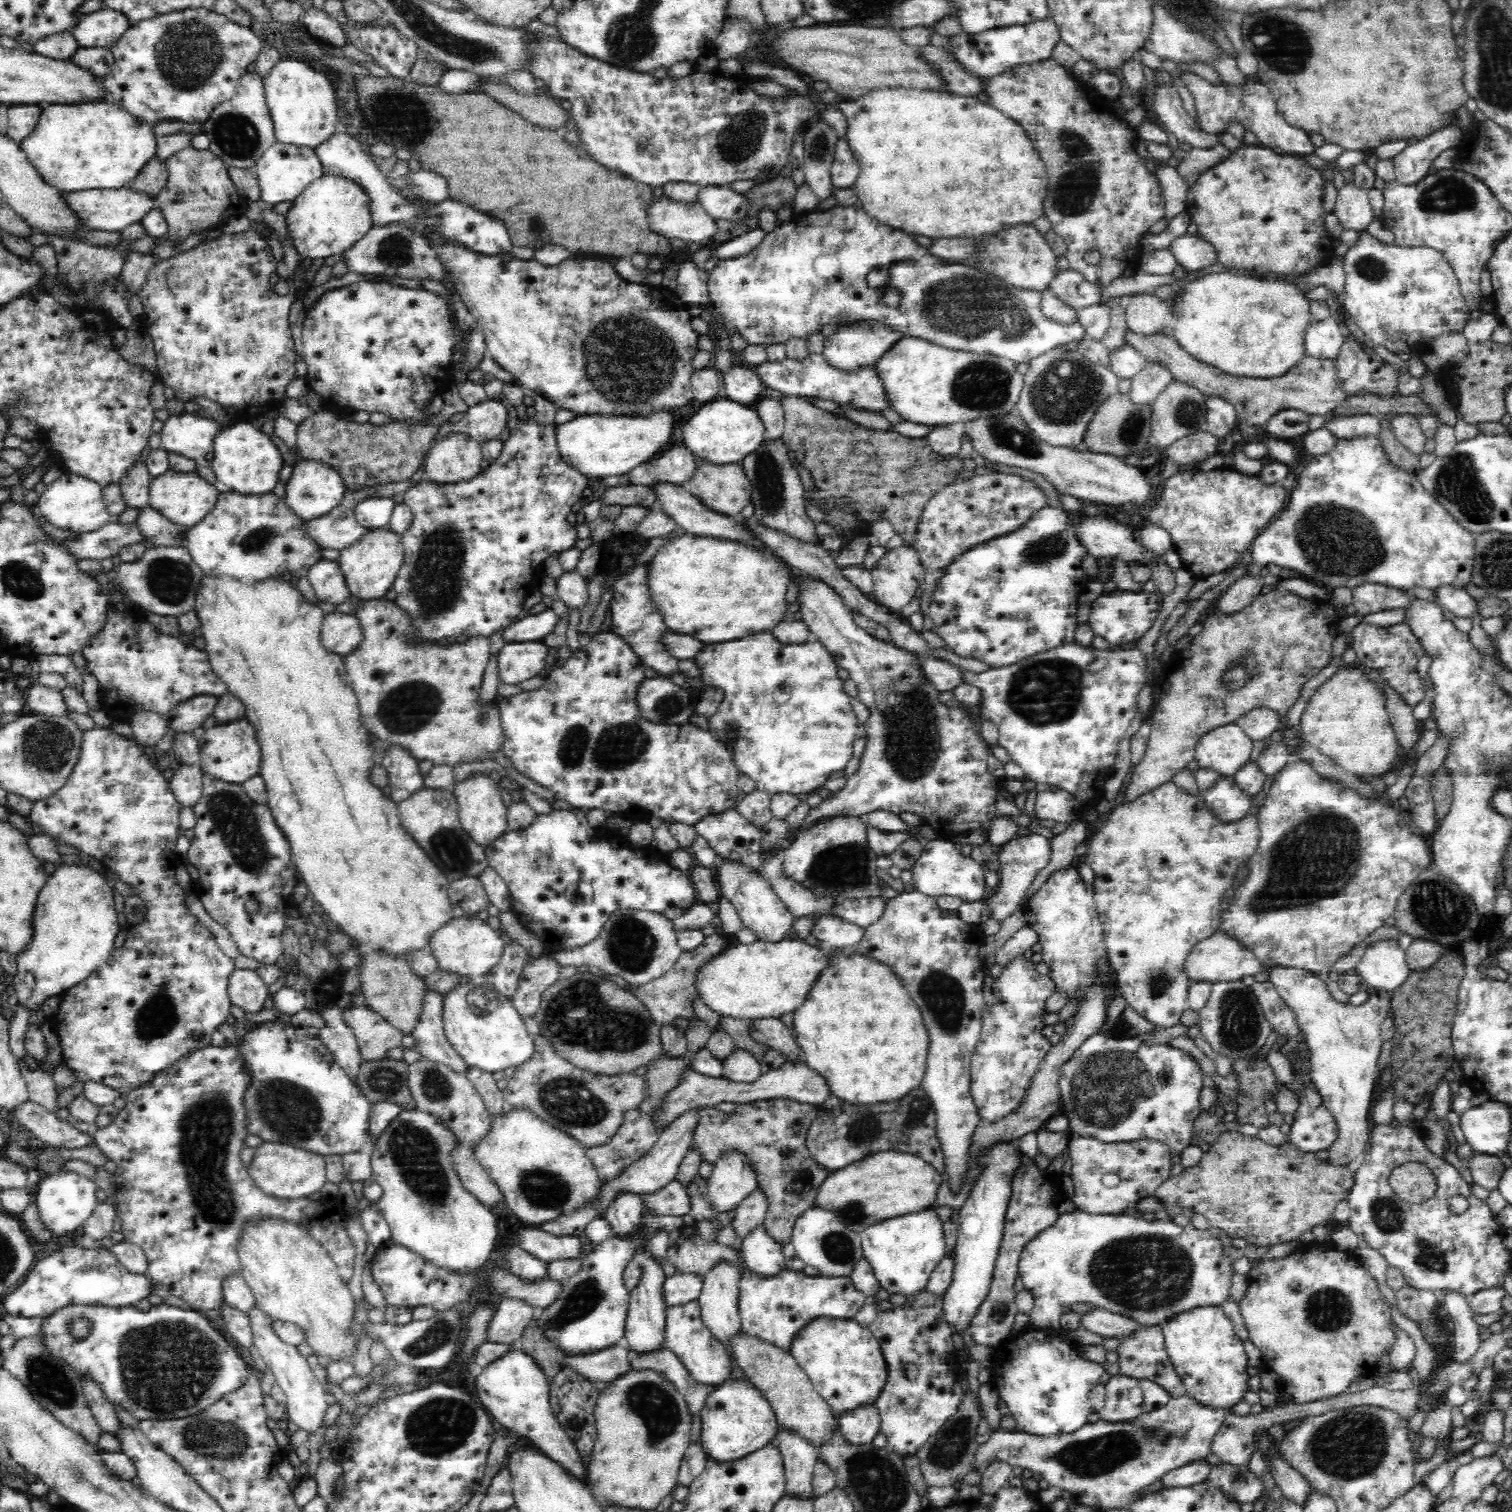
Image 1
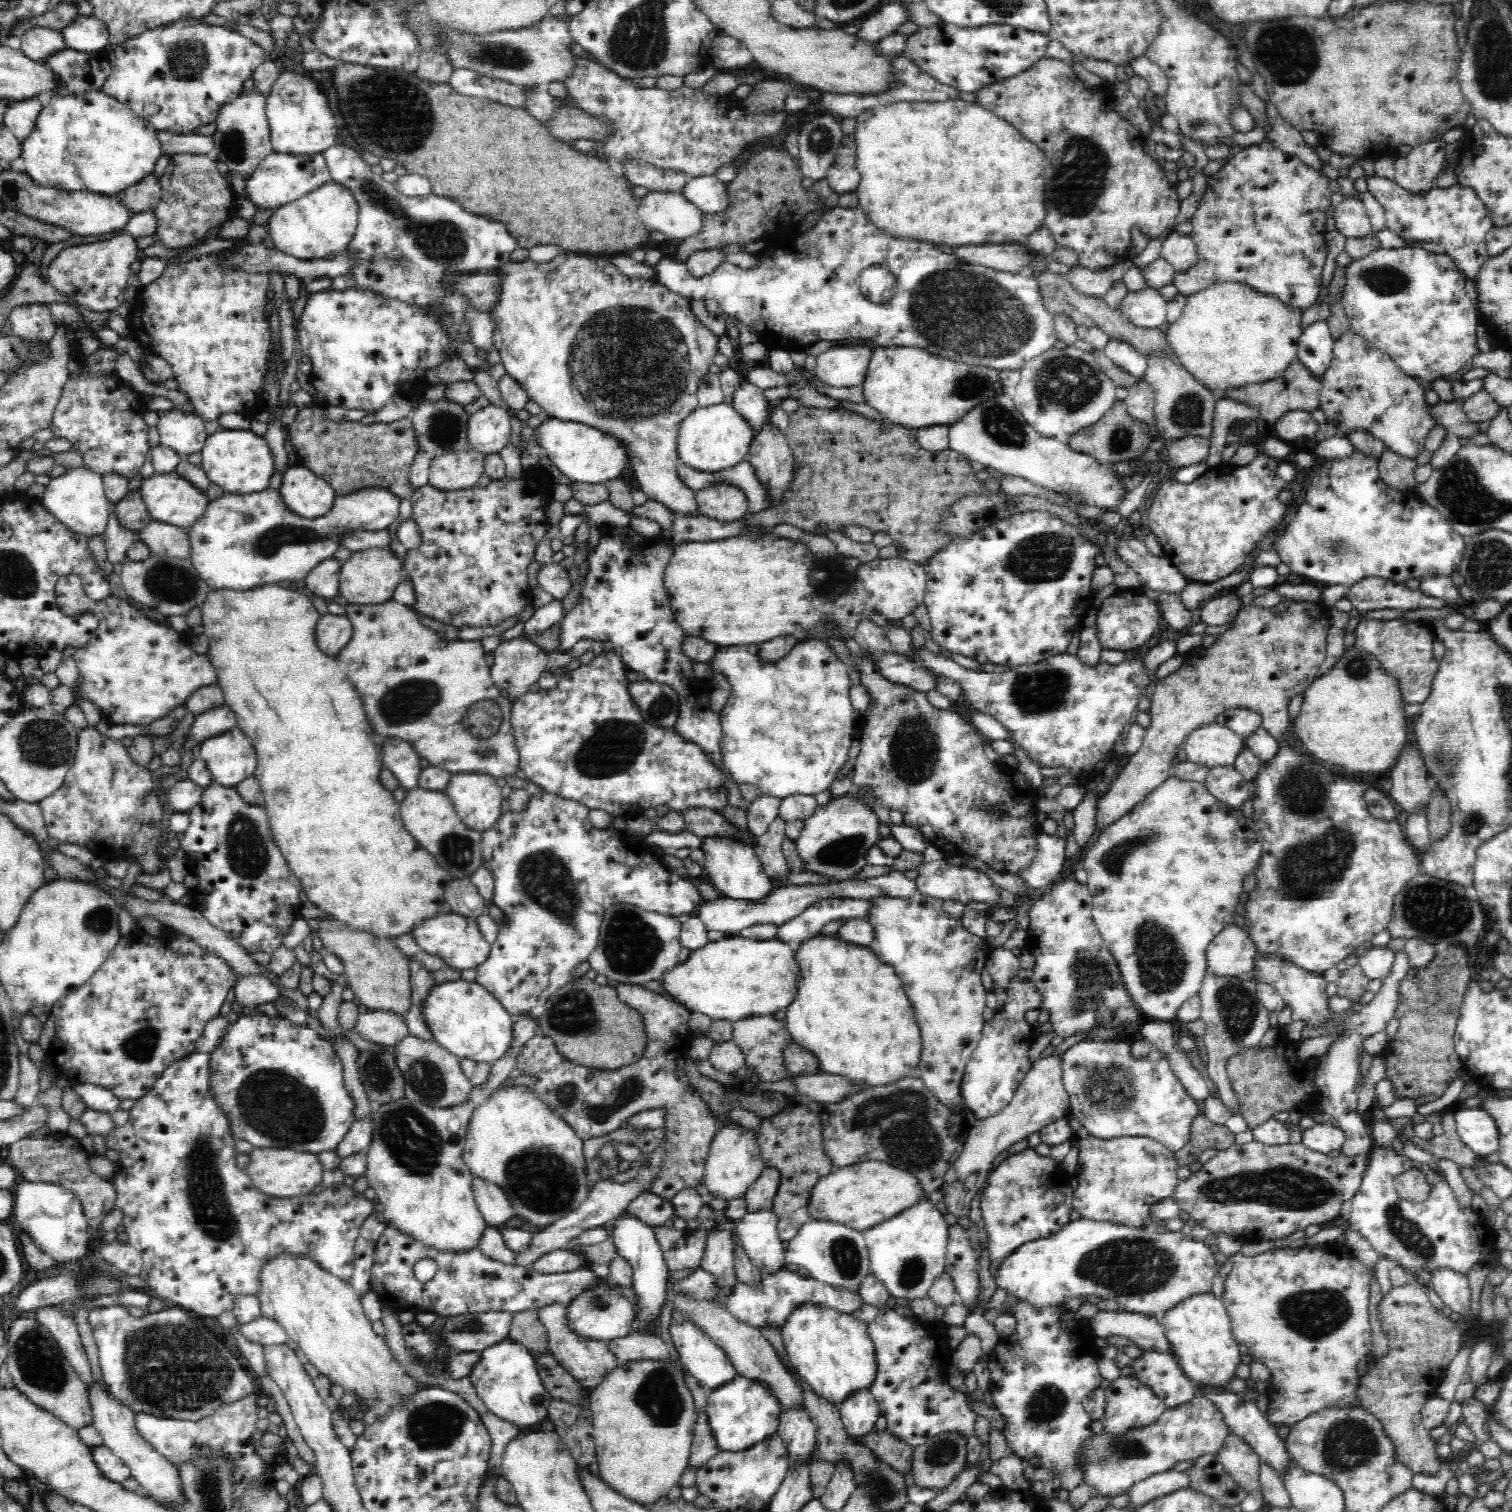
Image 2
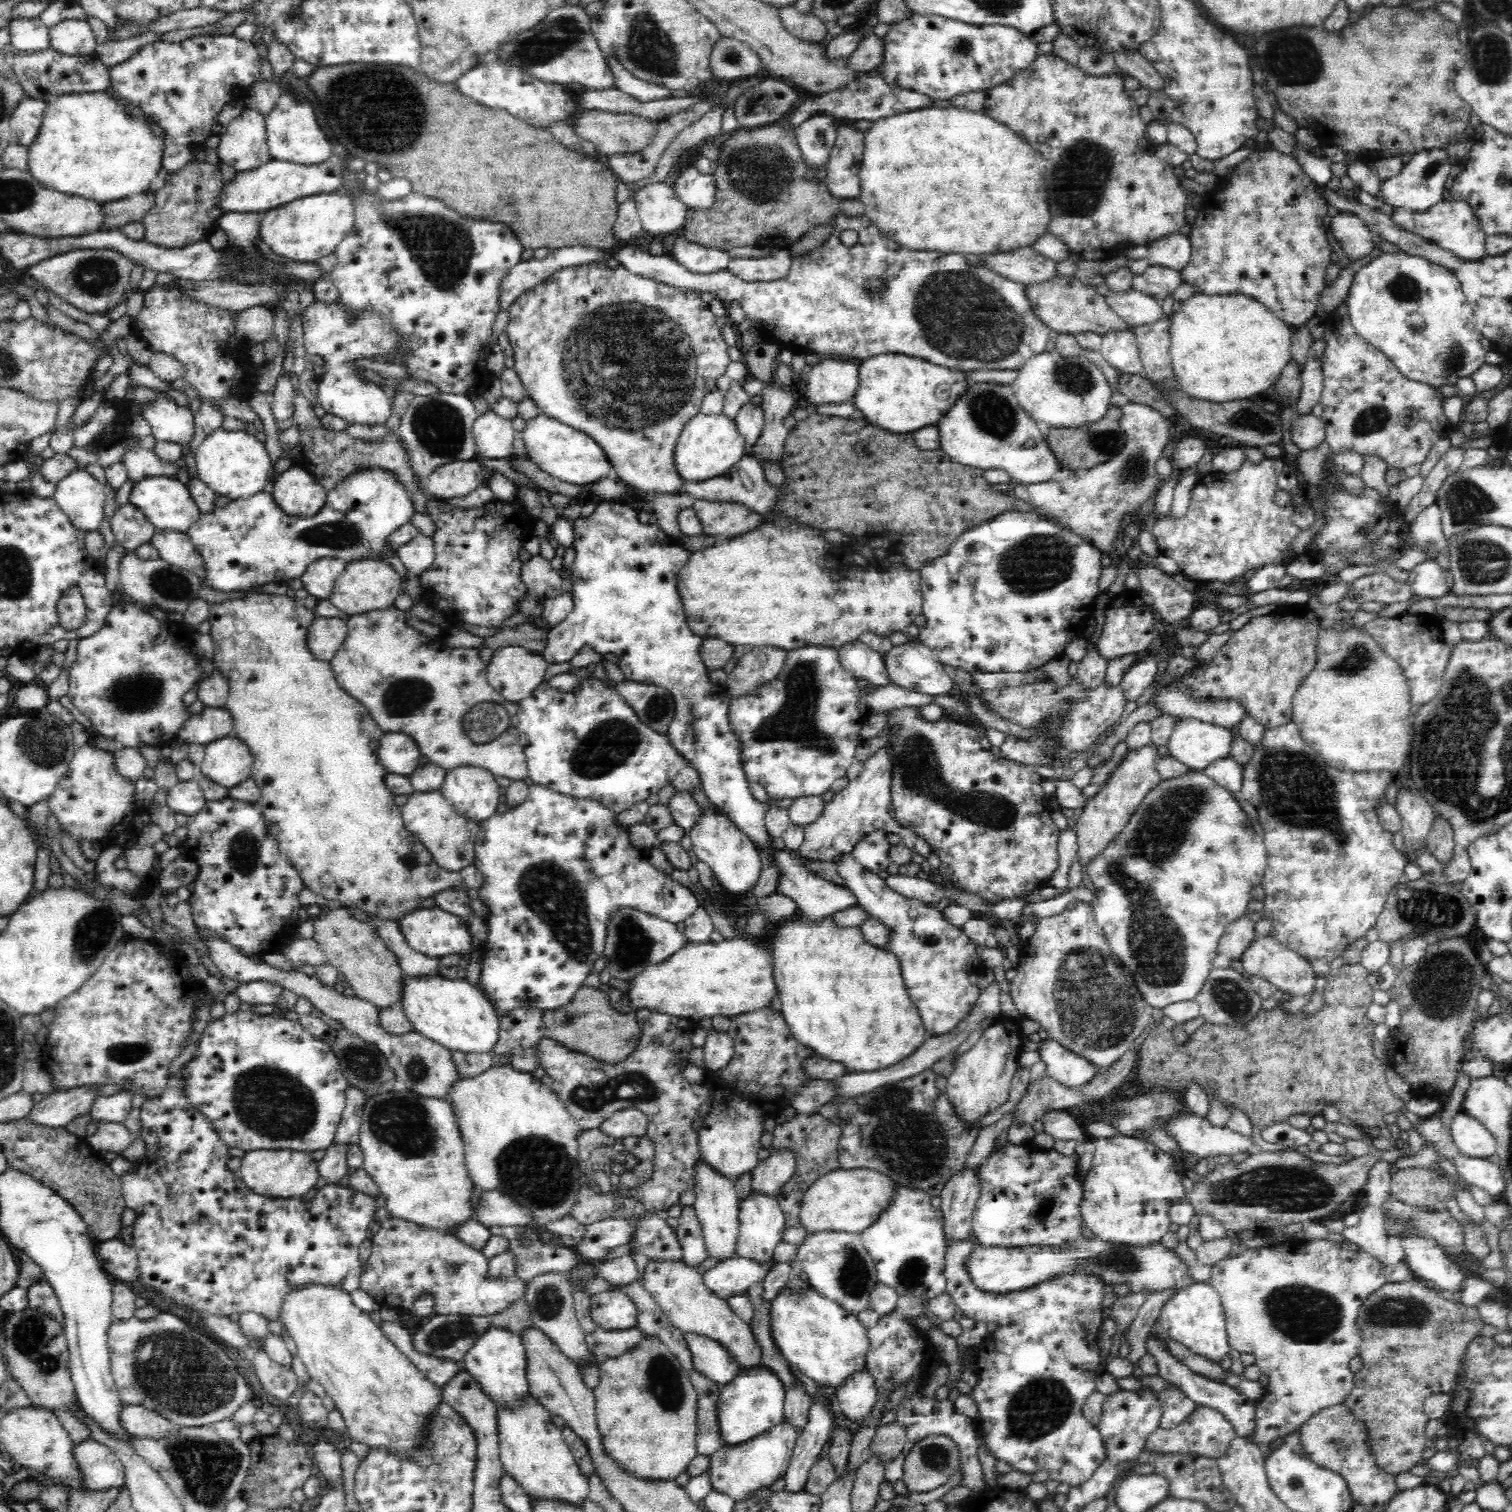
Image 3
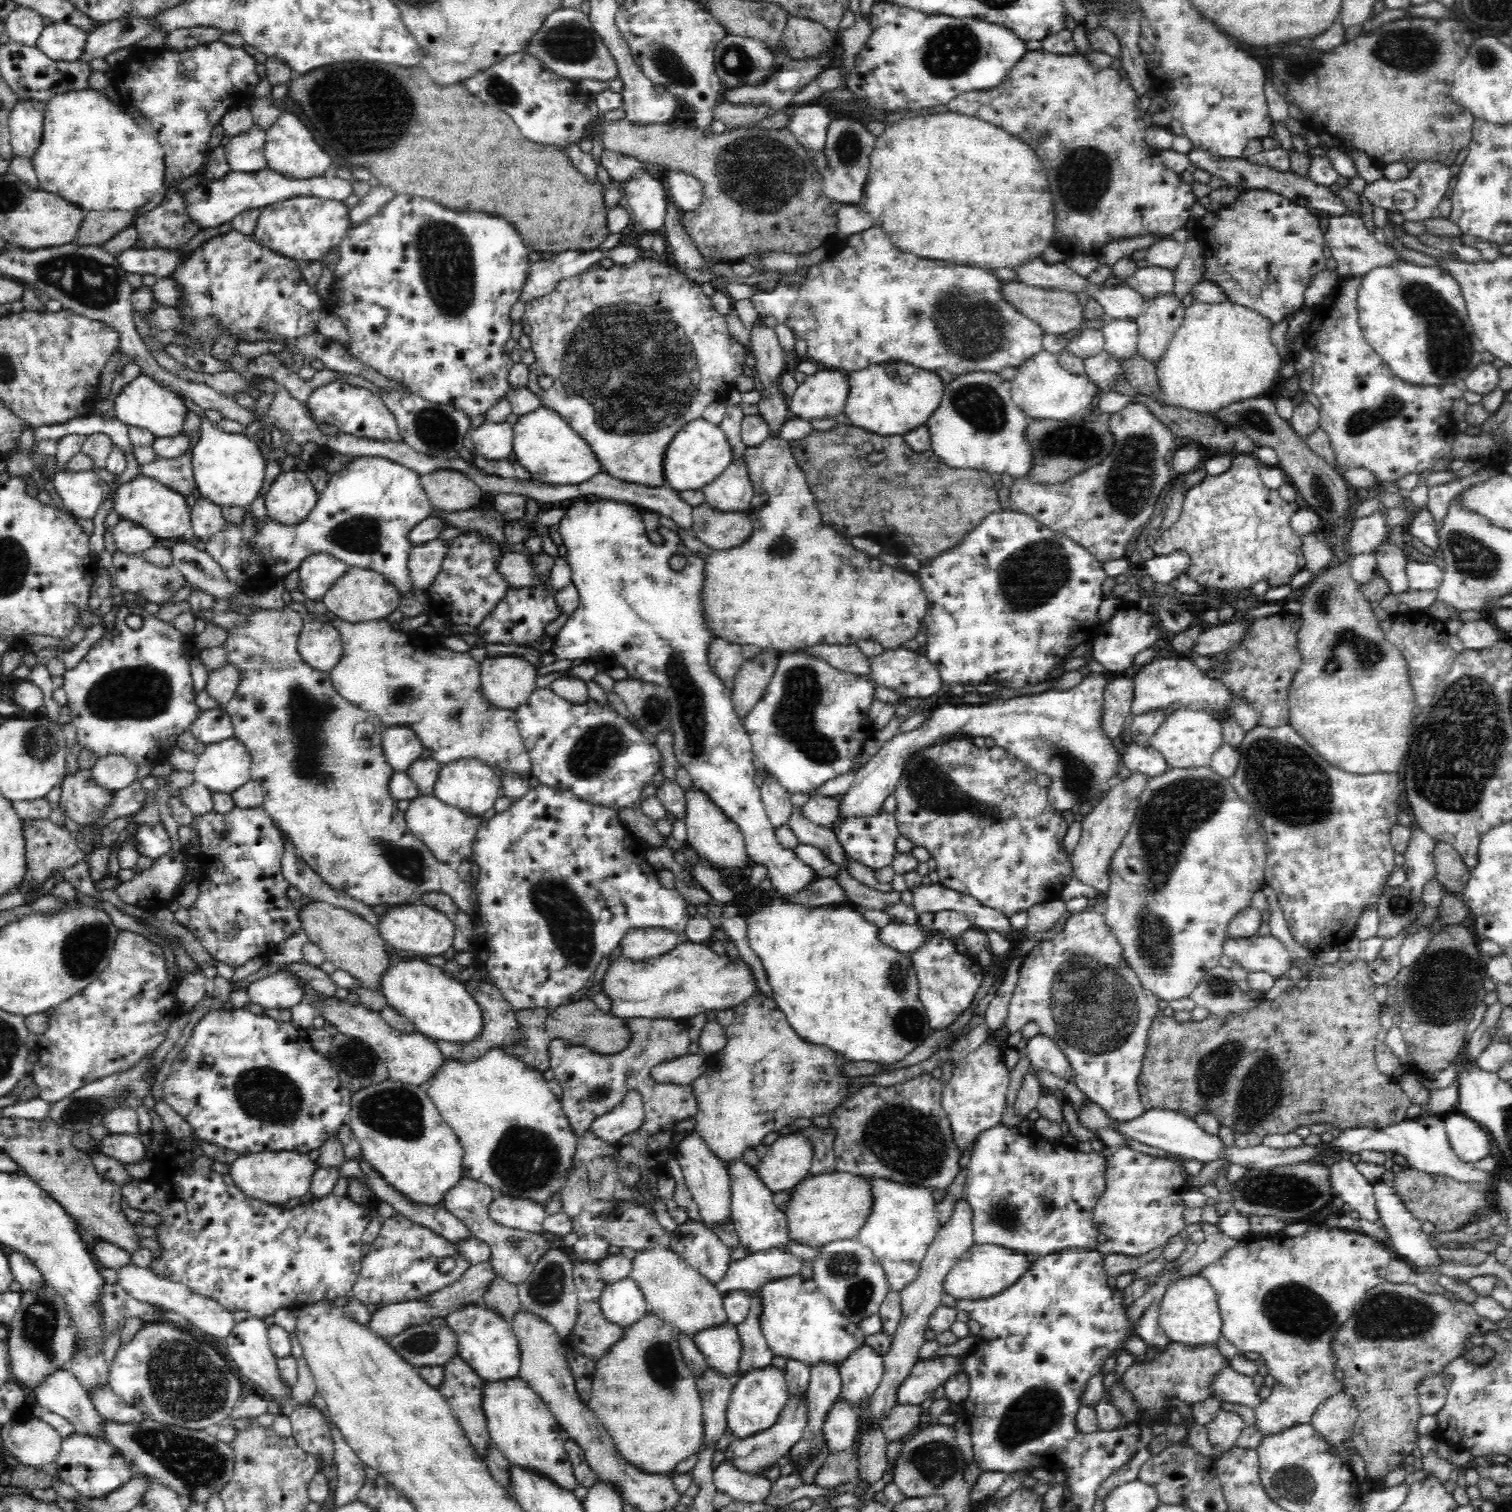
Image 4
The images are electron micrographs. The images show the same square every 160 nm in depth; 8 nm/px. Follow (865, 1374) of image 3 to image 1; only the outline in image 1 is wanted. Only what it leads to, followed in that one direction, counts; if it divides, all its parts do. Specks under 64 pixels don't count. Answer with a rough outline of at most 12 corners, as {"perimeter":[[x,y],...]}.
{"perimeter":[[873,1404],[839,1416],[839,1431],[853,1445],[867,1445],[880,1431]]}

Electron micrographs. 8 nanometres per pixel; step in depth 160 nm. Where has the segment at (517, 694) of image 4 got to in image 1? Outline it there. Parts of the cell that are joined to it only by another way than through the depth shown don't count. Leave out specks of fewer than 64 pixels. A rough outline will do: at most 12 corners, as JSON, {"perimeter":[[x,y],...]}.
{"perimeter":[[508,642],[499,680],[520,684],[545,673],[548,645]]}

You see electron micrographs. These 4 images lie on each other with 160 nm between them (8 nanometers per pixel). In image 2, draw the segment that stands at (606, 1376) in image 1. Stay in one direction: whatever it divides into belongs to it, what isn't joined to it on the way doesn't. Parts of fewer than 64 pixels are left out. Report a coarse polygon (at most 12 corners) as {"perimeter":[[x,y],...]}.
{"perimeter":[[568,1306],[536,1312],[548,1351],[586,1390],[617,1368],[606,1342],[576,1335]]}

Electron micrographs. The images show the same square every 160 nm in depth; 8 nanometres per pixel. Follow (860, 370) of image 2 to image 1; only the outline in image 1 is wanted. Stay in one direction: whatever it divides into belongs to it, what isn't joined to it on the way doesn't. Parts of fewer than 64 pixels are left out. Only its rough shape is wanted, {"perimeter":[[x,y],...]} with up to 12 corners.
{"perimeter":[[882,323],[838,326],[822,355],[842,371],[874,366],[900,340]]}

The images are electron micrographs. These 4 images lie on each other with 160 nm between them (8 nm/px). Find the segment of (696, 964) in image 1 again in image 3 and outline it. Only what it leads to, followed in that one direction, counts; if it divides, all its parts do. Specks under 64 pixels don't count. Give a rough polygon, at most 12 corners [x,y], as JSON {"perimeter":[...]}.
{"perimeter":[[642,1009],[608,1065],[547,1038],[535,1054],[582,1131],[622,1108],[648,1119],[651,1213],[680,1205],[708,1099],[680,1072],[689,1019]]}

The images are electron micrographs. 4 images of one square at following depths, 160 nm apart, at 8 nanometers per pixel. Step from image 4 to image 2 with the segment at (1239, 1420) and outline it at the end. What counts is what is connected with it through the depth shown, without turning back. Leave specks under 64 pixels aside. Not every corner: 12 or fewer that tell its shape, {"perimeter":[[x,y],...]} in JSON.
{"perimeter":[[1211,1400],[1166,1409],[1125,1435],[1091,1436],[1083,1479],[1098,1496],[1204,1454],[1230,1434]]}

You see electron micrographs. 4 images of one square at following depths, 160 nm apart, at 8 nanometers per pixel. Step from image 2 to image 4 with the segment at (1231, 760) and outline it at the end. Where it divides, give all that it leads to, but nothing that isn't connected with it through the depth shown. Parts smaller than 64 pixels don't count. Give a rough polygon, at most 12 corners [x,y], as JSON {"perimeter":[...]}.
{"perimeter":[[1180,706],[1148,744],[1167,769],[1208,767],[1223,742],[1205,708]]}

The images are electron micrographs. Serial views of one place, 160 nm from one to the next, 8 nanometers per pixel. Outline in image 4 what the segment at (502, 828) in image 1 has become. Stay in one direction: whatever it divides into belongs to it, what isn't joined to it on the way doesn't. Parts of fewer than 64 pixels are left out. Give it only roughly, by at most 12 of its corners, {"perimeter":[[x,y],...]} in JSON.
{"perimeter":[[477,759],[443,765],[431,796],[474,817],[501,780]]}

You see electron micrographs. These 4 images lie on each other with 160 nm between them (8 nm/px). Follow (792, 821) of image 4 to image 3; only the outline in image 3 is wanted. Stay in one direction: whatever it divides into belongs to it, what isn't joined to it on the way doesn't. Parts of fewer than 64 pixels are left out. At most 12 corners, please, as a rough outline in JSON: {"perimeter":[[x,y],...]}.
{"perimeter":[[850,853],[832,862],[857,904],[891,928],[928,1036],[952,1032],[986,966],[962,928]]}

